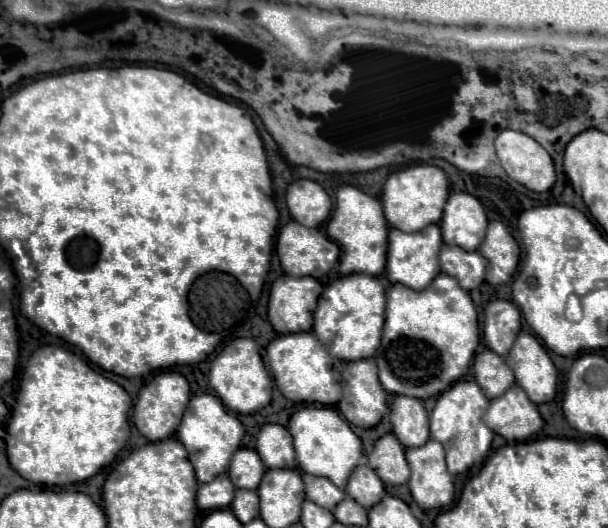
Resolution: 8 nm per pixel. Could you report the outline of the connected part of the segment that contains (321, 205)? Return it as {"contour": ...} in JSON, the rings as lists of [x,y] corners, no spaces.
{"contour":[[[295,180],[287,186],[285,194],[287,208],[291,216],[309,228],[317,228],[331,214],[329,194],[313,180]]]}

